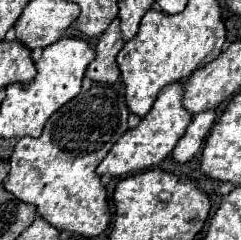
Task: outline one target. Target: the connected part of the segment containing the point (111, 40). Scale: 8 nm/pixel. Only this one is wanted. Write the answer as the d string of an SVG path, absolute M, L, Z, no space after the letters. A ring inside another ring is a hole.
M115 18L109 28L103 32L99 42L95 44L95 60L85 70L85 76L91 78L97 84L115 84L119 80L119 68L115 62L115 56L123 48L121 32L119 32L119 20Z

